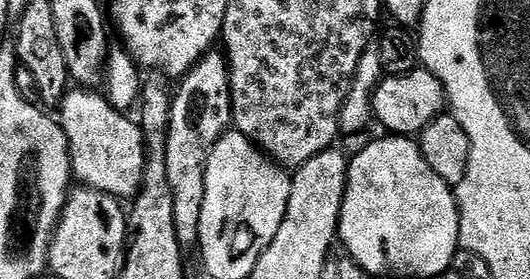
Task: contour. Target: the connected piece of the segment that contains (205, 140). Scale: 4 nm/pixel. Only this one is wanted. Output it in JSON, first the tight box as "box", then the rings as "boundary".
{"box":[165,49,232,249],"boundary":[[[212,49],[202,55],[188,75],[178,80],[171,100],[169,137],[165,145],[165,173],[169,177],[169,189],[173,189],[173,221],[177,225],[177,241],[184,249],[195,249],[199,245],[201,229],[201,205],[205,205],[205,169],[207,158],[217,140],[232,126],[231,82],[227,68],[227,56],[222,50]]]}

